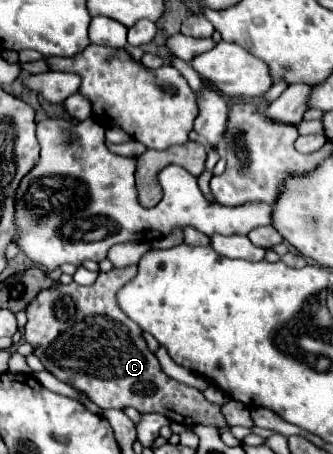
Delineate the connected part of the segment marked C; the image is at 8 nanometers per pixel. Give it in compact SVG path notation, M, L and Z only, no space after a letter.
M129 266L99 274L97 282L91 286L71 282L67 286L59 284L57 288L39 292L39 296L25 310L29 318L23 334L25 342L35 348L33 354L43 362L45 370L49 370L61 382L71 384L87 394L103 410L123 410L131 406L141 414L163 414L171 422L191 418L191 426L225 424L221 406L207 402L205 414L203 392L169 378L161 370L157 356L147 348L139 324L135 324L119 308L117 292L131 282L135 274L137 266Z

